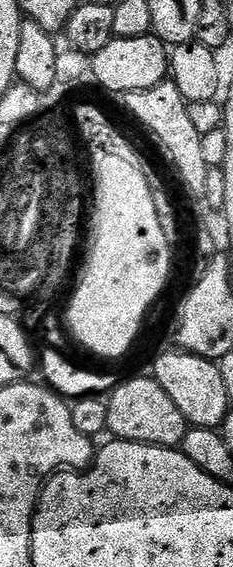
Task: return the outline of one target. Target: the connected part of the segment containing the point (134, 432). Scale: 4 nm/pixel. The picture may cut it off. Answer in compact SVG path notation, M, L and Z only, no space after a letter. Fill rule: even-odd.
M147 378L128 379L121 387L120 384L113 386L110 394L107 396L108 431L117 439L145 443L146 445L154 445L155 447L179 448L180 442L183 441L190 424L182 417L178 405L174 405L174 401L170 401L170 397L166 397L166 389L162 389L162 385L158 385L155 378Z

